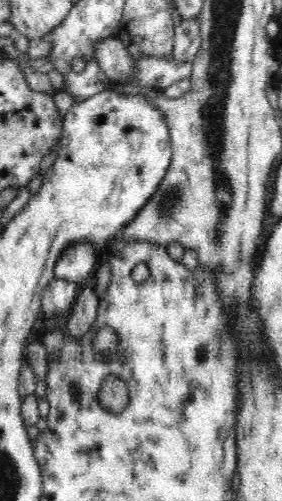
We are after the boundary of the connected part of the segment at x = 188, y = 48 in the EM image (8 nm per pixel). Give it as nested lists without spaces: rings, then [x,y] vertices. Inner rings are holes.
[[[201,16],[176,21],[174,31],[173,58],[180,61],[193,61],[199,51],[201,37]]]

